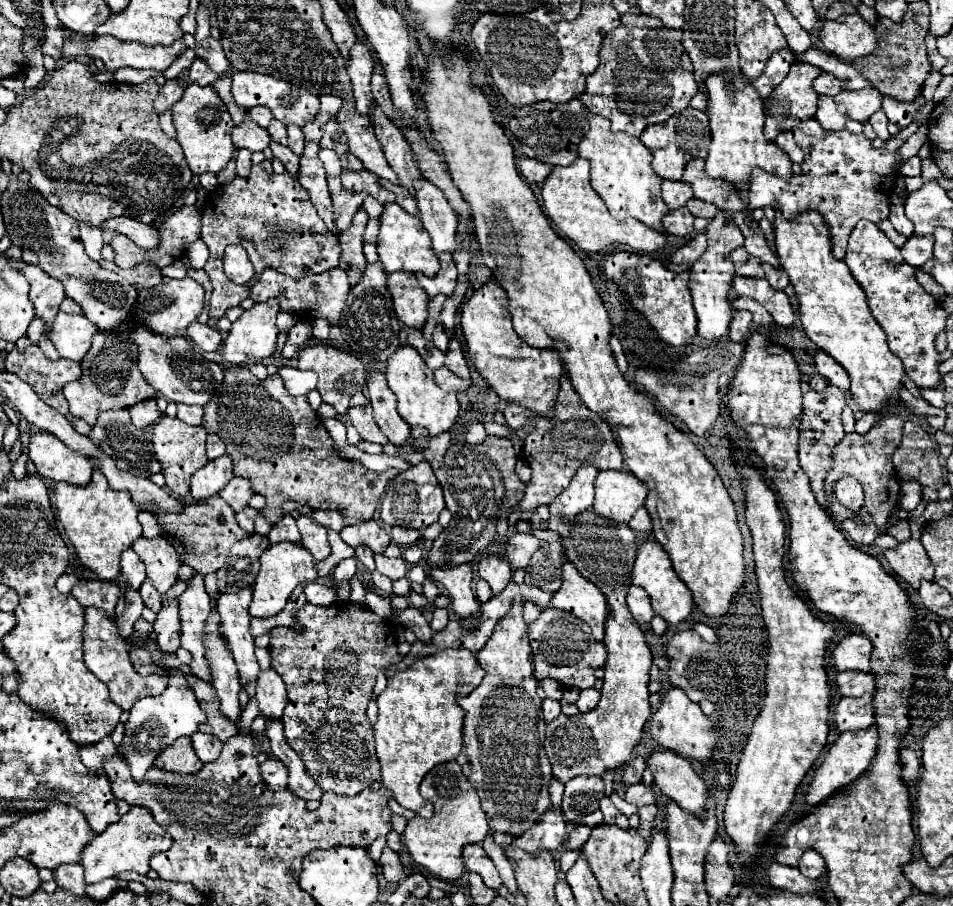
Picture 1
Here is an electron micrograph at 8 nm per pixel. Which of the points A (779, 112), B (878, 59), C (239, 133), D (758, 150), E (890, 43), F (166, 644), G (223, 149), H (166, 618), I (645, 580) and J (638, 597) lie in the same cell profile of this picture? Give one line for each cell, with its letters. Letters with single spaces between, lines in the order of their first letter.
A
B E
C
D
F H
G
I
J

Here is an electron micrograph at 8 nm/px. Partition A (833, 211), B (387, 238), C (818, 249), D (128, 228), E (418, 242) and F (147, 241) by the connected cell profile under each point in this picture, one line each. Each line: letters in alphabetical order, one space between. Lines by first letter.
A
B E
C
D F

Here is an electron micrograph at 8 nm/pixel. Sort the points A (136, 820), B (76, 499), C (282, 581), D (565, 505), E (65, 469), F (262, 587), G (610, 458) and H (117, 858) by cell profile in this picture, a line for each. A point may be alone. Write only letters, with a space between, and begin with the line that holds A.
A H
B
C F
D
E
G

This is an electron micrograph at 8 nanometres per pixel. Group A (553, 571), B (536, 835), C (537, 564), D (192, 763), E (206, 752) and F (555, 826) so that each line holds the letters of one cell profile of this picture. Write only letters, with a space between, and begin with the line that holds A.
A C
B F
D
E

